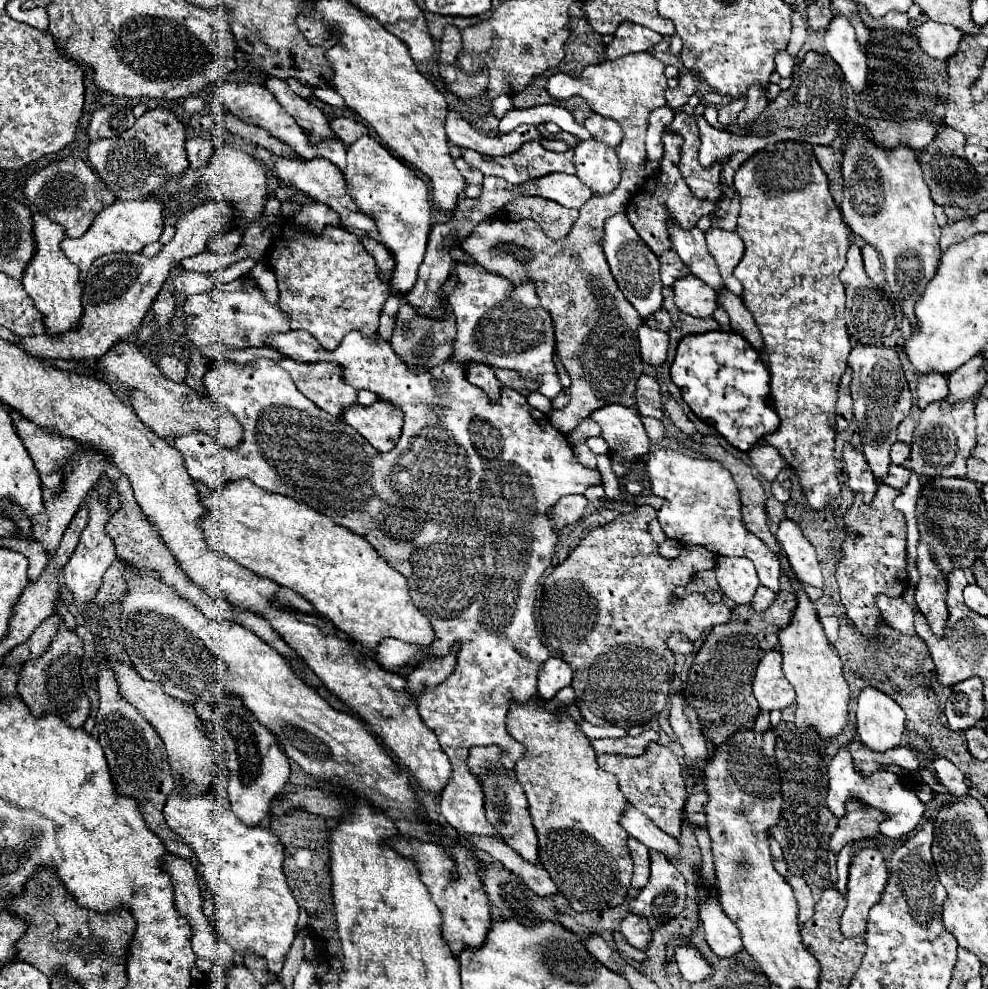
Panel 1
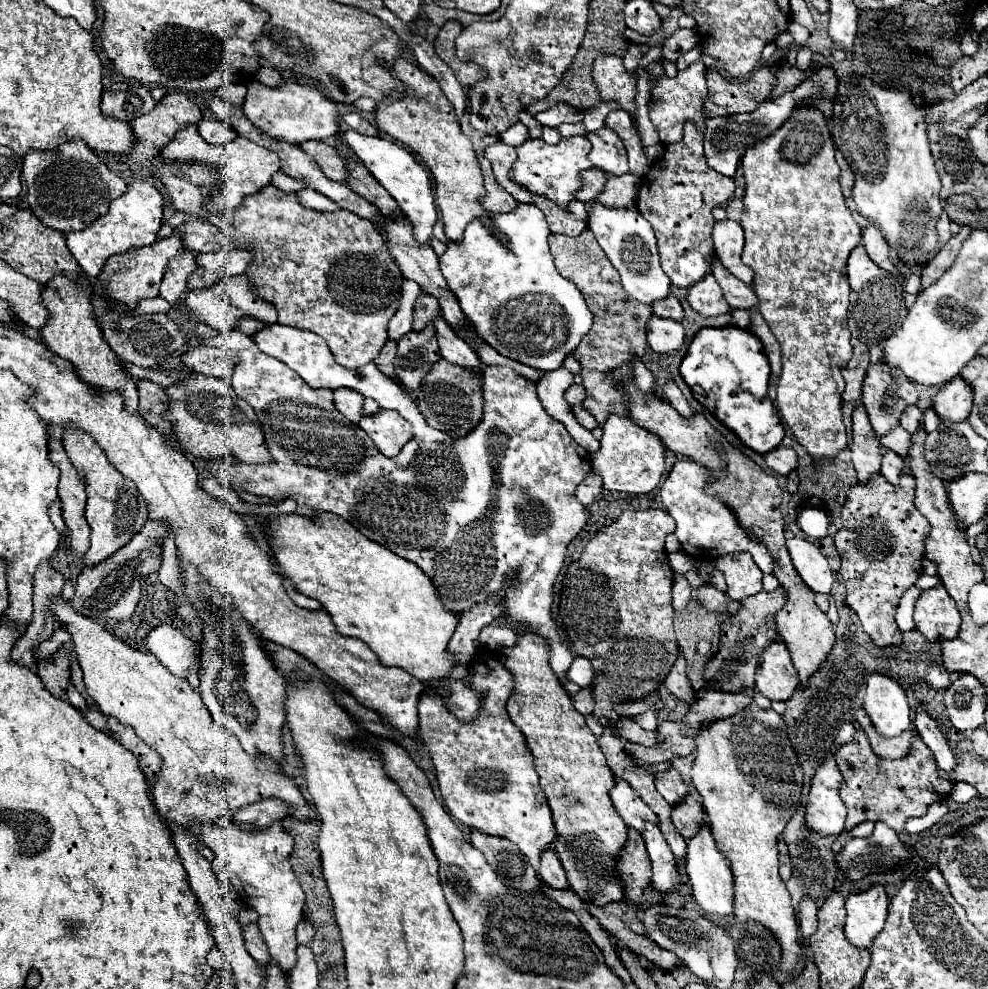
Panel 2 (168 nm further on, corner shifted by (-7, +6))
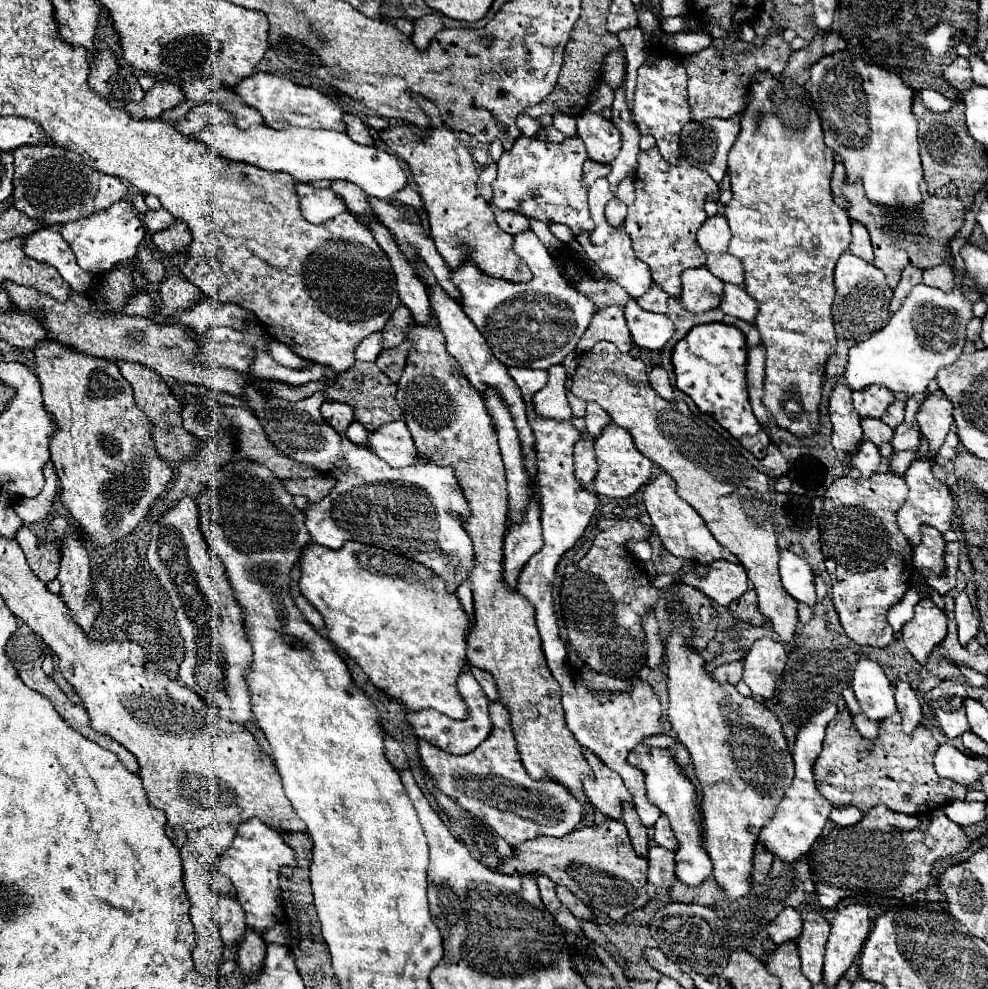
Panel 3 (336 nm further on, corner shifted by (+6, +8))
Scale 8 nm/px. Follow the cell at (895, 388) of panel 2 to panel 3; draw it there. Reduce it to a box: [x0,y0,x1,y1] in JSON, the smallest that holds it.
[853,386,895,418]

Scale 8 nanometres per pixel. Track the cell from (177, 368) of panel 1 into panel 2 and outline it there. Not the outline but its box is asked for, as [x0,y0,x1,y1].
[182,346,238,378]

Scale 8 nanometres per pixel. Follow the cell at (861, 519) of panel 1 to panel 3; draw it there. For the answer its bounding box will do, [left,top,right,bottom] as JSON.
[819,470,913,648]

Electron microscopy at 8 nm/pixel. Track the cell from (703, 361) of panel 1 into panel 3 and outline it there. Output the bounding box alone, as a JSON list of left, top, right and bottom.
[673,324,769,458]

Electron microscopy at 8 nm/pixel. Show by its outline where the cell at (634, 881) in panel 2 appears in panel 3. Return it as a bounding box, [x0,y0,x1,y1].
[497,818,649,920]

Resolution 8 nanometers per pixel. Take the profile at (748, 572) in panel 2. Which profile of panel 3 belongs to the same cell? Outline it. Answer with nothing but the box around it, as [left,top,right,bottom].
[681,562,747,606]

